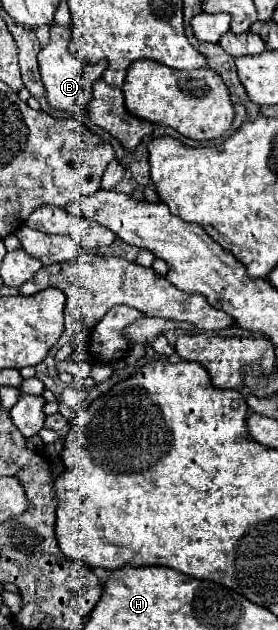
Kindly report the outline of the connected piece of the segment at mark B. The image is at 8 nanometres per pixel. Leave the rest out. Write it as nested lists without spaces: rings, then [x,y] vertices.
[[[51,24],[49,34],[51,34],[51,42],[37,56],[39,58],[39,74],[41,74],[41,80],[47,90],[47,100],[57,110],[75,112],[81,106],[85,106],[87,100],[91,100],[91,86],[95,80],[99,80],[103,76],[103,72],[107,68],[107,60],[101,60],[97,64],[83,64],[81,60],[77,60],[69,52],[69,40],[71,40],[69,26]]]

